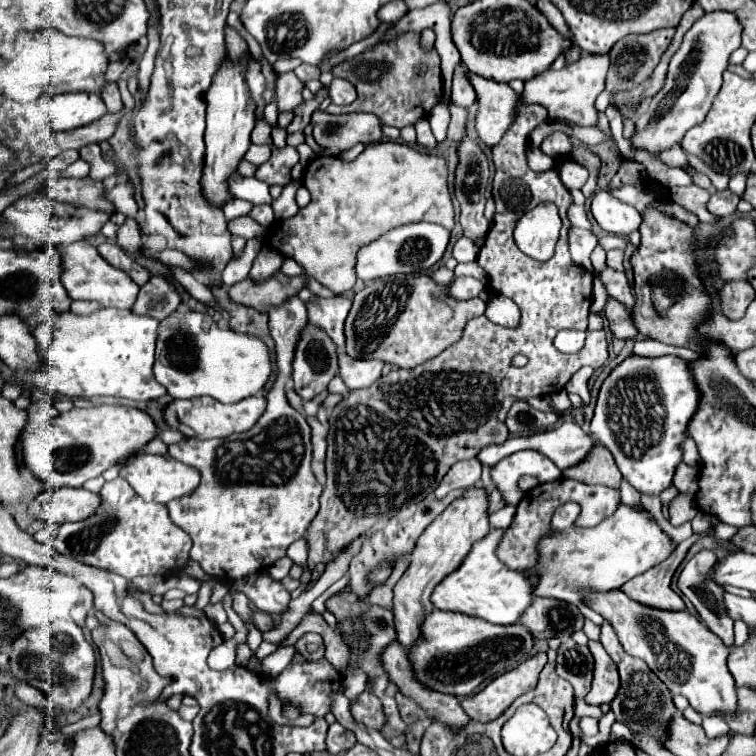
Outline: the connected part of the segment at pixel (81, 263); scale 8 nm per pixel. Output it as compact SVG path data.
M79 241L79 243L73 243L71 247L51 247L51 249L63 255L61 281L67 293L71 295L71 299L87 299L87 301L95 299L103 307L115 307L115 309L133 307L139 293L139 285L127 273L111 267L89 241Z

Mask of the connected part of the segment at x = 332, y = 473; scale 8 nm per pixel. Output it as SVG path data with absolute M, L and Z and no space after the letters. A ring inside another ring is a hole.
M521 105L517 111L515 123L509 127L509 131L503 135L501 143L493 147L493 163L495 163L495 179L493 179L493 199L497 205L495 219L491 223L491 229L487 233L485 245L481 247L477 255L477 263L487 271L489 277L489 289L493 293L505 295L513 299L521 309L521 321L515 329L507 329L501 325L491 323L485 317L477 317L467 321L463 335L457 343L441 351L431 361L417 365L413 369L395 369L387 375L383 375L379 381L375 381L369 389L351 391L347 399L335 405L331 419L329 419L329 433L327 433L327 481L321 493L321 509L317 517L311 521L311 527L307 529L307 543L309 543L307 565L312 571L319 563L327 565L331 563L353 539L361 537L363 533L371 531L373 527L387 523L391 517L399 513L399 509L407 503L419 503L429 493L437 489L443 475L449 471L451 465L463 459L473 459L479 449L491 443L505 443L507 441L507 429L503 429L503 423L499 421L497 413L503 405L505 397L549 397L553 393L559 393L565 389L565 383L571 379L575 371L579 371L583 365L589 365L593 369L599 369L605 359L605 333L601 331L601 353L577 353L577 355L565 355L553 347L553 339L557 331L561 329L587 329L587 317L589 317L589 305L591 305L591 287L593 287L593 275L587 269L581 269L577 263L573 263L569 255L569 219L567 219L567 207L573 203L571 193L565 189L565 185L559 181L559 169L549 169L545 173L535 173L527 165L527 141L529 134L539 123L545 121L545 109L539 105ZM545 199L553 199L559 205L559 215L563 217L561 227L561 239L557 243L553 259L539 263L525 253L519 251L513 239L513 229L517 219L529 209L529 205L539 205ZM517 353L525 353L529 357L529 363L523 369L511 367L511 359ZM361 405L375 411L381 421L387 423L387 441L361 441Z

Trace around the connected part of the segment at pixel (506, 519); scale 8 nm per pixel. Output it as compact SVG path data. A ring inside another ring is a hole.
M507 505L507 507L499 509L499 511L495 511L495 513L489 517L491 527L507 527L507 525L511 523L513 515L515 515L515 507L511 507L511 505Z

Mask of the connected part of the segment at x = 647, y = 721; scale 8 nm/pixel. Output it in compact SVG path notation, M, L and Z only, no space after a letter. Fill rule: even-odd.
M605 621L601 627L601 643L605 647L605 651L609 653L609 657L615 661L619 675L621 675L621 687L615 695L615 699L609 703L617 721L627 725L633 733L637 735L651 735L659 741L659 745L663 747L665 743L665 735L669 731L671 719L677 713L677 707L673 705L673 695L671 691L667 691L667 687L655 677L655 673L647 667L647 663L643 663L641 659L635 659L631 655L627 655L619 643L619 639L615 637L613 627Z

